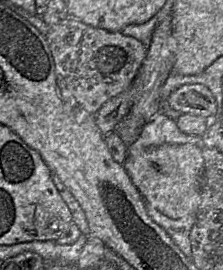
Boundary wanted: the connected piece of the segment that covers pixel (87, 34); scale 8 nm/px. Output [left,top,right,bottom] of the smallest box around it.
[45,16,147,114]

